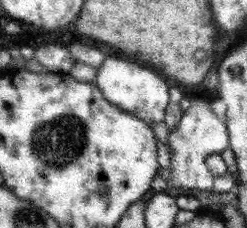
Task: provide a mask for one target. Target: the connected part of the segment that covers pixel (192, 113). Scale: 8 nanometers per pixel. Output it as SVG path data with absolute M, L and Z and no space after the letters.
M203 100L192 101L190 106L182 111L177 129L167 135L170 150L169 172L166 179L167 190L170 193L199 189L212 191L212 173L205 165L205 158L213 153L221 153L228 145L226 124L223 124L209 109L209 103Z

